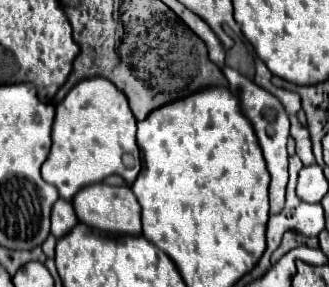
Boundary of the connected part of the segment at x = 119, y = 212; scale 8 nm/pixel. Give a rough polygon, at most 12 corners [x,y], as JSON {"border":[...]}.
{"border":[[104,183],[72,199],[80,223],[104,235],[140,235],[130,187]]}

